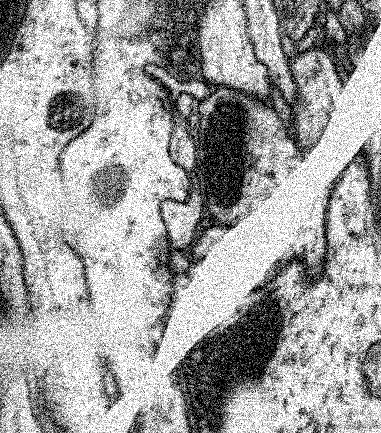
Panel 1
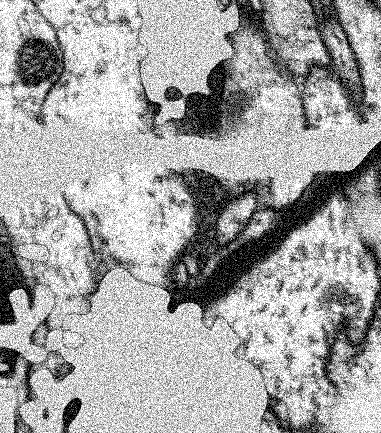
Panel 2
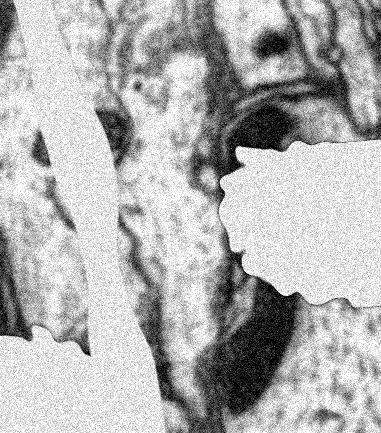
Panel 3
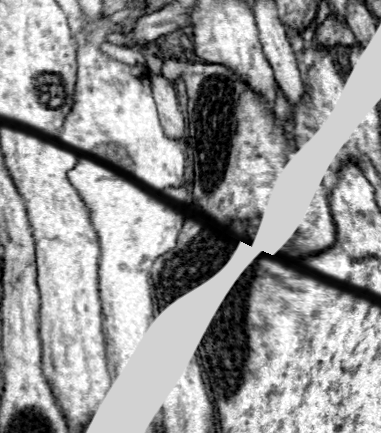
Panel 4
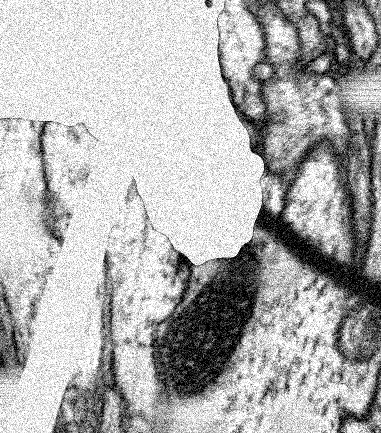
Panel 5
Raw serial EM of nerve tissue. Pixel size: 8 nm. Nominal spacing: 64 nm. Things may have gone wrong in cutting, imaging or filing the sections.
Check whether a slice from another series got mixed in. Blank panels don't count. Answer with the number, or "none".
none

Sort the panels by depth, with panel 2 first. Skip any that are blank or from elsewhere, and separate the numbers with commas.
2, 3, 5, 1, 4

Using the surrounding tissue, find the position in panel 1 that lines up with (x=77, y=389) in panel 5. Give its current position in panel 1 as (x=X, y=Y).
(x=61, y=383)

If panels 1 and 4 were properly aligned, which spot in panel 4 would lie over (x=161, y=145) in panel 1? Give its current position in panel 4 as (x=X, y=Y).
(x=153, y=127)

